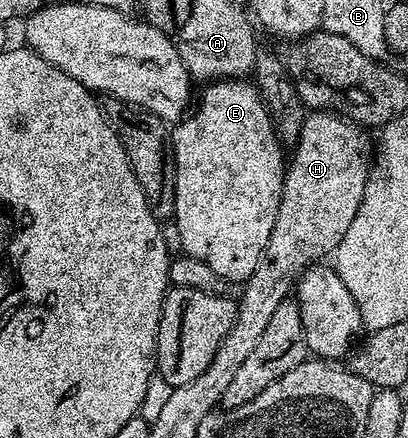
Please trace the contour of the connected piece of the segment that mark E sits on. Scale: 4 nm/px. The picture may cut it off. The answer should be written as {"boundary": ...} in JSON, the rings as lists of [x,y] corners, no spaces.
{"boundary":[[[233,77],[217,79],[205,87],[208,88],[201,95],[199,92],[195,100],[194,110],[175,124],[170,135],[172,155],[176,158],[174,224],[184,246],[181,248],[187,254],[206,261],[206,265],[229,284],[240,285],[254,273],[254,265],[258,265],[258,257],[262,257],[262,249],[266,249],[266,241],[270,241],[270,229],[274,229],[274,217],[278,217],[284,188],[286,151],[276,136],[255,82]]]}

